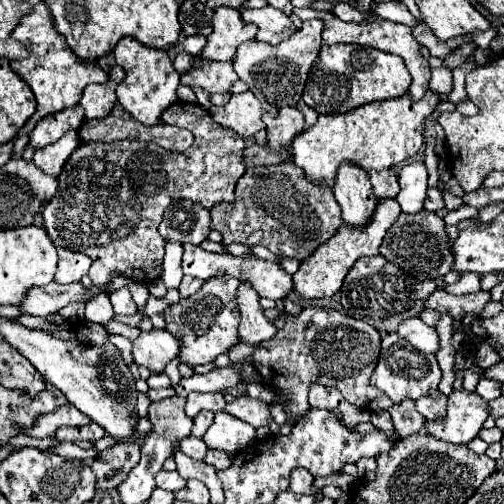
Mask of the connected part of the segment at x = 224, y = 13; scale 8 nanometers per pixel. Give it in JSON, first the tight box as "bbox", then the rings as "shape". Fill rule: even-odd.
{"bbox":[200,7,256,63],"shape":[[[228,7],[214,9],[212,27],[214,29],[208,35],[208,43],[206,43],[206,47],[202,49],[202,55],[200,55],[208,61],[230,63],[234,59],[240,43],[256,37],[256,27],[246,25],[240,19],[240,13],[236,9],[228,9]]]}

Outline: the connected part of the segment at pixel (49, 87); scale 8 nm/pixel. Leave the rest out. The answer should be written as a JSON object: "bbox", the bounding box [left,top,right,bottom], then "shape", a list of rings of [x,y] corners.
{"bbox":[10,3,108,139],"shape":[[[38,3],[20,23],[18,27],[14,29],[12,37],[16,41],[22,41],[30,53],[28,59],[22,59],[22,61],[10,61],[10,67],[28,83],[28,87],[32,89],[34,97],[36,97],[36,113],[28,119],[28,123],[16,133],[16,139],[22,137],[22,135],[30,135],[36,127],[36,123],[52,113],[58,113],[58,111],[64,111],[68,107],[74,107],[80,103],[80,97],[82,97],[82,91],[86,85],[90,83],[108,83],[108,75],[96,65],[96,63],[90,63],[90,65],[84,65],[78,61],[78,57],[68,49],[66,45],[66,39],[54,29],[52,25],[52,15],[48,11],[48,7],[42,3]]]}

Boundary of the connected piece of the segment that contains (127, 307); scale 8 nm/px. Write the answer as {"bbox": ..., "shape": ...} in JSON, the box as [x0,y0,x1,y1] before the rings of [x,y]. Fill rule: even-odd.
{"bbox":[110,287,136,315],"shape":[[[126,287],[114,291],[114,293],[110,295],[110,301],[112,301],[114,313],[122,313],[122,315],[134,315],[134,313],[136,313],[136,303],[132,301],[130,291],[128,291]]]}

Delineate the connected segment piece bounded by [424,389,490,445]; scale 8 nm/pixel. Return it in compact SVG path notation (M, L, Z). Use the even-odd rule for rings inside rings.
M464 389L452 391L452 395L448 397L446 417L438 421L426 421L424 429L428 435L440 441L466 445L478 435L488 413L490 413L490 407L480 395L466 393Z

